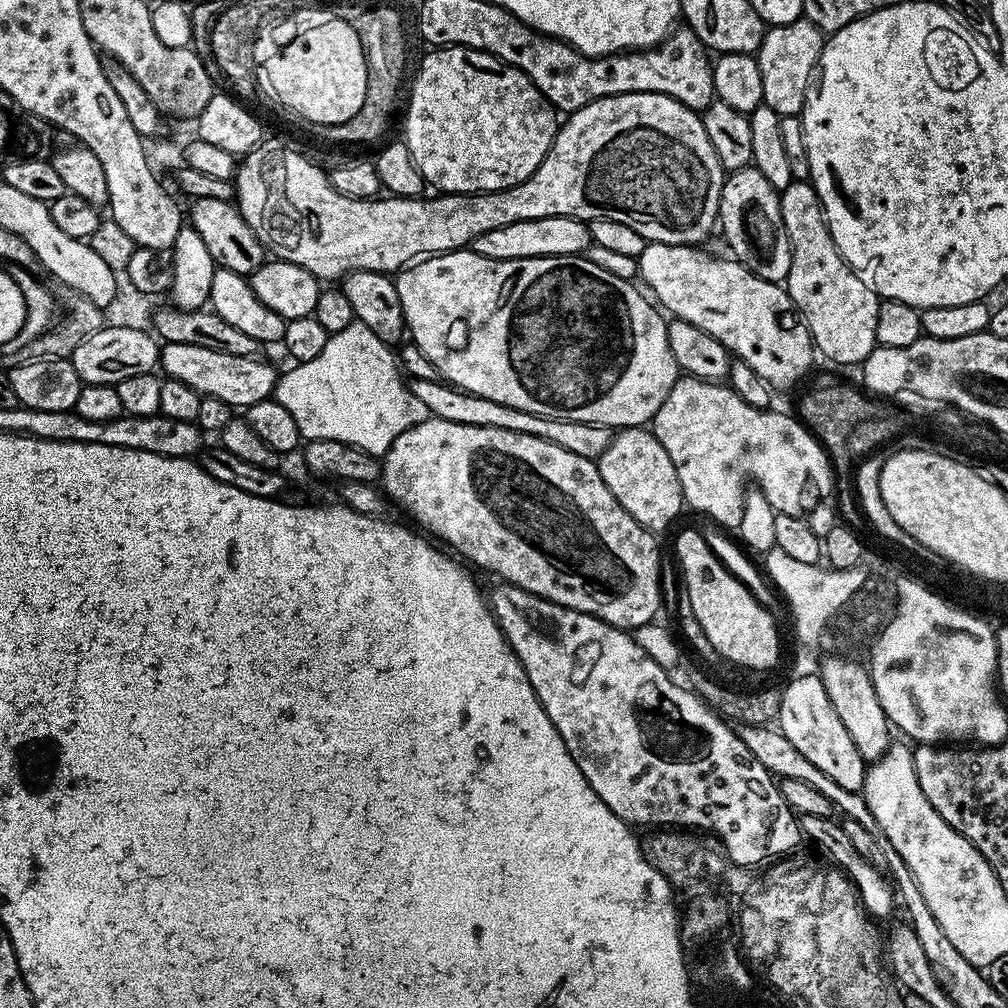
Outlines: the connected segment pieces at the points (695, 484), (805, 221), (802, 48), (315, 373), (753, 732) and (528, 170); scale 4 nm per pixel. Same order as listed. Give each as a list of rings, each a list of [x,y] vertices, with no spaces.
[[[681,375],[674,382],[666,402],[658,406],[650,421],[652,435],[662,442],[662,450],[670,454],[674,470],[678,474],[680,489],[685,505],[732,530],[739,529],[747,480],[753,480],[755,487],[770,502],[773,510],[791,516],[804,516],[814,506],[833,495],[834,469],[823,444],[804,427],[795,415],[772,412],[768,408],[755,408],[742,398],[727,383],[702,380],[696,376]]]
[[[794,182],[788,189],[780,193],[782,206],[782,222],[786,222],[786,234],[790,238],[790,274],[786,281],[789,298],[799,310],[801,317],[808,326],[808,333],[812,336],[815,351],[820,352],[828,360],[836,364],[863,365],[872,349],[877,347],[876,331],[878,330],[878,310],[880,297],[858,278],[858,274],[845,262],[838,246],[834,246],[834,238],[824,220],[824,207],[815,188],[808,182]]]
[[[803,18],[789,24],[769,27],[764,34],[760,51],[755,53],[758,70],[762,70],[762,98],[770,110],[779,116],[800,116],[814,80],[820,55],[824,49],[825,33],[814,22]]]
[[[353,320],[350,326],[346,326],[346,330],[331,333],[318,358],[310,358],[310,362],[301,364],[293,363],[291,367],[285,376],[283,373],[277,379],[274,399],[286,406],[294,422],[298,422],[301,437],[308,440],[337,440],[343,444],[353,444],[354,447],[380,458],[390,450],[398,434],[429,419],[426,406],[422,406],[422,402],[418,402],[418,398],[414,398],[414,394],[408,389],[397,353],[360,320]]]
[[[761,726],[743,727],[740,732],[740,737],[741,740],[746,742],[747,748],[750,749],[751,753],[766,766],[769,772],[778,778],[799,780],[800,783],[807,784],[808,787],[814,788],[816,792],[822,793],[825,801],[828,801],[831,805],[833,803],[842,811],[846,812],[844,814],[849,819],[858,821],[868,832],[876,836],[881,835],[877,819],[874,818],[874,814],[872,814],[869,807],[866,806],[861,793],[850,792],[844,787],[838,786],[828,775],[818,770],[804,755],[798,754],[798,750],[794,750],[793,744],[786,739],[782,732],[774,728],[773,730],[768,730],[760,727]]]
[[[437,48],[428,50],[416,72],[402,139],[425,185],[433,184],[444,194],[471,194],[512,188],[530,178],[546,158],[557,131],[556,109],[522,70],[473,48]]]

